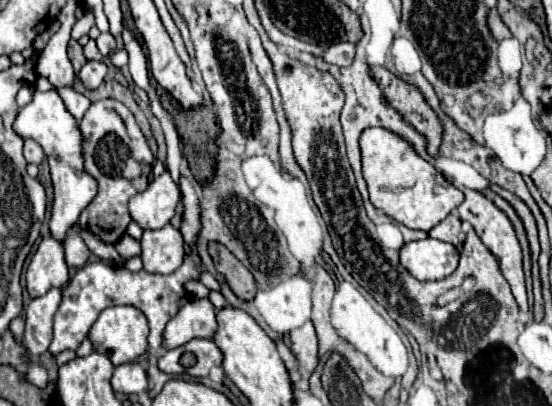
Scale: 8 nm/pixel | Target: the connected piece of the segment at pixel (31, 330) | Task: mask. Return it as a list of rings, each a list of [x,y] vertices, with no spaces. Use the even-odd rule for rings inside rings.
[[[53,288],[45,296],[33,298],[31,304],[27,306],[25,314],[25,332],[23,332],[23,342],[31,356],[41,356],[43,352],[49,350],[53,332],[53,314],[61,304],[61,290]]]

